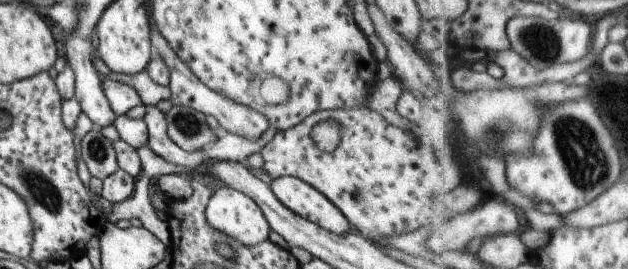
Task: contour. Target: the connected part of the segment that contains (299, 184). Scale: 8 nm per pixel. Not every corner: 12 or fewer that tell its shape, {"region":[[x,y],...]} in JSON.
{"region":[[281,176],[270,186],[283,206],[341,235],[345,214],[301,178]]}

